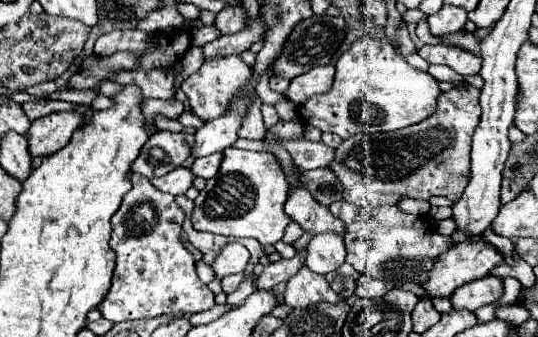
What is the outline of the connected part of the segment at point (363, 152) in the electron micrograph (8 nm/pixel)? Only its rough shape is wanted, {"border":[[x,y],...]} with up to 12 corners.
{"border":[[479,89],[437,99],[431,117],[359,133],[329,169],[353,205],[435,195],[469,183]]}

